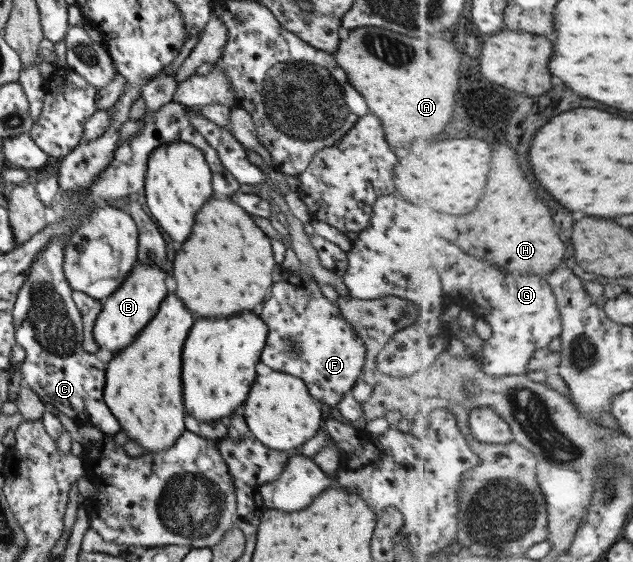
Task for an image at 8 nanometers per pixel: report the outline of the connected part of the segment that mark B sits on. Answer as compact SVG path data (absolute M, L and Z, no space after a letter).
M136 260L125 279L101 301L101 309L97 314L92 334L99 349L106 348L112 355L130 344L131 340L148 324L150 316L158 310L158 304L166 296L164 288L164 272L154 265L144 264Z

